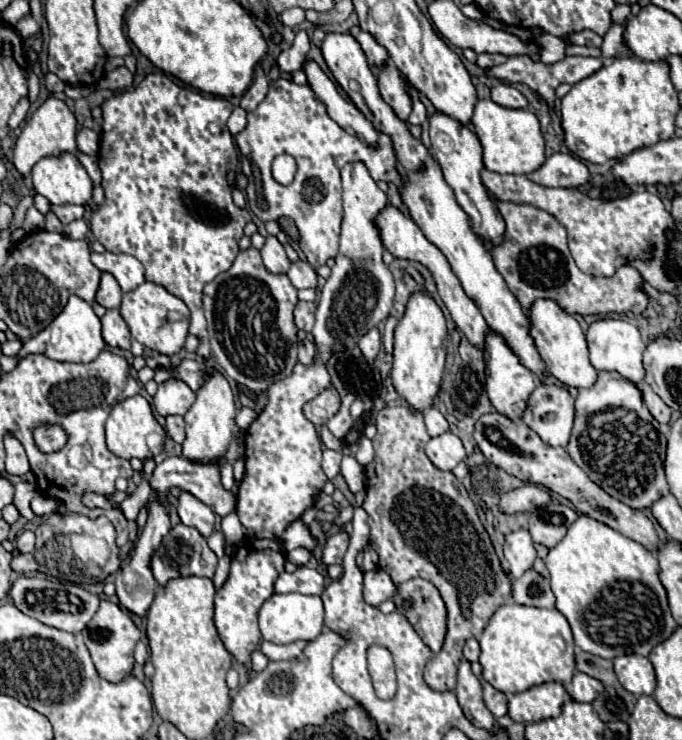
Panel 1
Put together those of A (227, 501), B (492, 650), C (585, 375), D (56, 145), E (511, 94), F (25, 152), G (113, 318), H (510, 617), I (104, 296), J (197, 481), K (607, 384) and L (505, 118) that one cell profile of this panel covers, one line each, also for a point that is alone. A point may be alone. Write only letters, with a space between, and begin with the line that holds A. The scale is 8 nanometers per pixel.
A J
B H
C
D F
E
G
I
K
L

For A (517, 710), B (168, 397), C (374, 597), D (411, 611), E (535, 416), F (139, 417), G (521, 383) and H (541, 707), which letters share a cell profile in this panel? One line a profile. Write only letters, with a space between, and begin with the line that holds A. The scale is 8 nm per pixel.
A H
B
C
D
E
F
G

